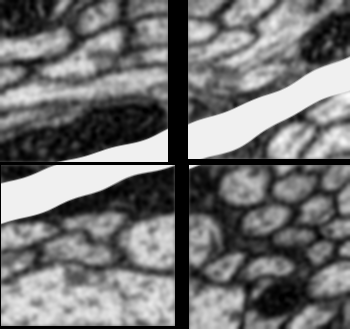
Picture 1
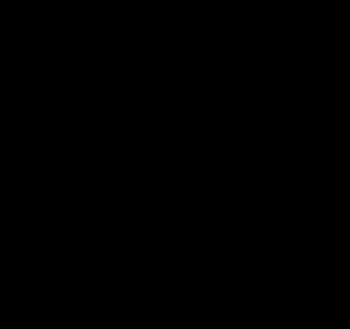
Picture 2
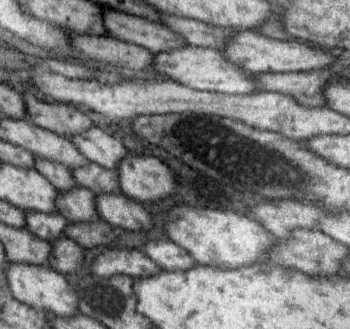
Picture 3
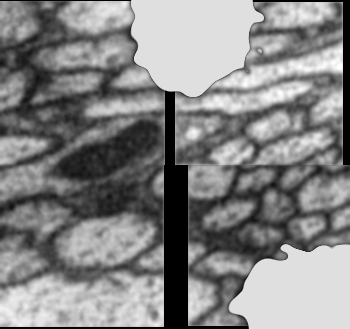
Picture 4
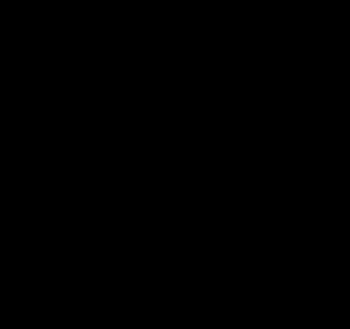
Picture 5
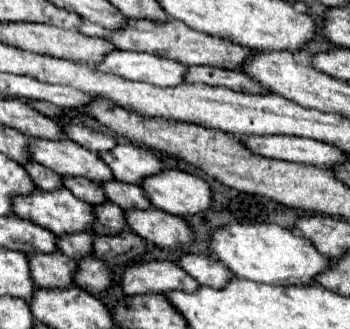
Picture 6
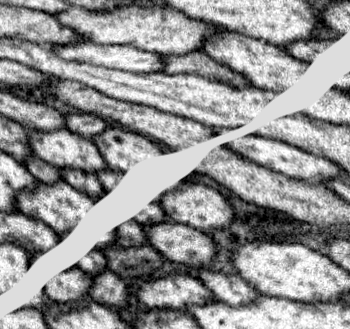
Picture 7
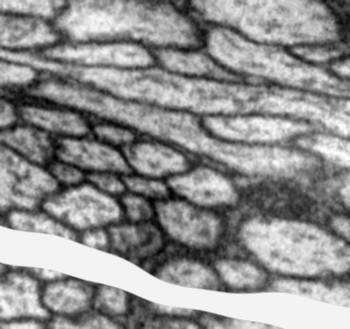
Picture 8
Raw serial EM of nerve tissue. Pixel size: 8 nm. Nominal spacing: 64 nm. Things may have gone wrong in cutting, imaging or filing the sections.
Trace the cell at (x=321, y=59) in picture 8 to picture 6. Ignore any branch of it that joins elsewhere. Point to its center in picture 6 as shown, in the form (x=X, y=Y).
(x=349, y=65)

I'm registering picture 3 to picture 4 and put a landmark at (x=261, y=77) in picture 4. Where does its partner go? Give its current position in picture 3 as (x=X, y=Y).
(x=81, y=76)

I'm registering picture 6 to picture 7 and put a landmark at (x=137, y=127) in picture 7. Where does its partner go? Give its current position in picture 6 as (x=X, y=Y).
(x=152, y=145)

